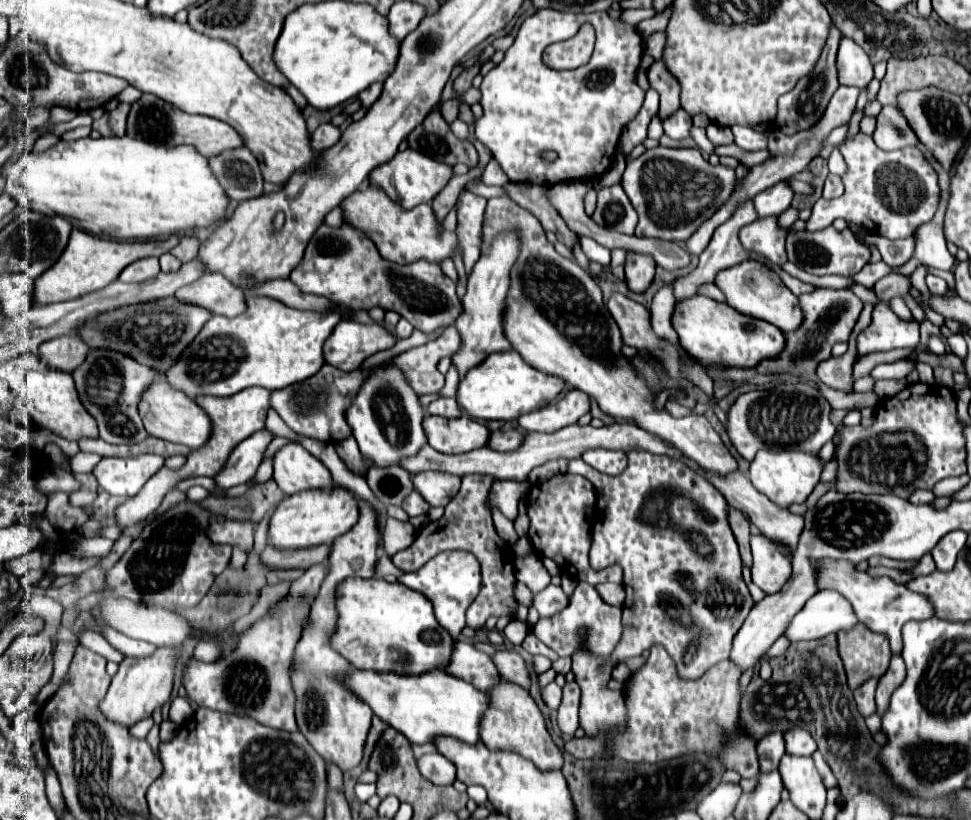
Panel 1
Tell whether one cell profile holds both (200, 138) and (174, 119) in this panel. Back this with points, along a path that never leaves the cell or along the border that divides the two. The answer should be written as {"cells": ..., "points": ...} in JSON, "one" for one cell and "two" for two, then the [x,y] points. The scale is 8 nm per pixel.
{"cells":"one","points":[[187,131]]}

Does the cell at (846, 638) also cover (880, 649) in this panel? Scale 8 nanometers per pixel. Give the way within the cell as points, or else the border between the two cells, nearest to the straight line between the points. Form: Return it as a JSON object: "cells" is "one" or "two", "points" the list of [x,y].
{"cells":"one","points":[[863,647]]}

